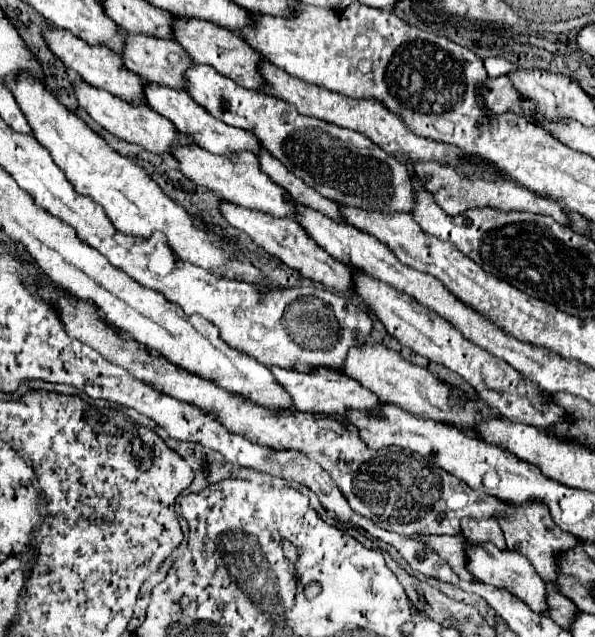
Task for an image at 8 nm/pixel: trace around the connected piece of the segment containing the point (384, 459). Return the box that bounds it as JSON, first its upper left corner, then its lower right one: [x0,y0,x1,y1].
[32,277,510,535]

